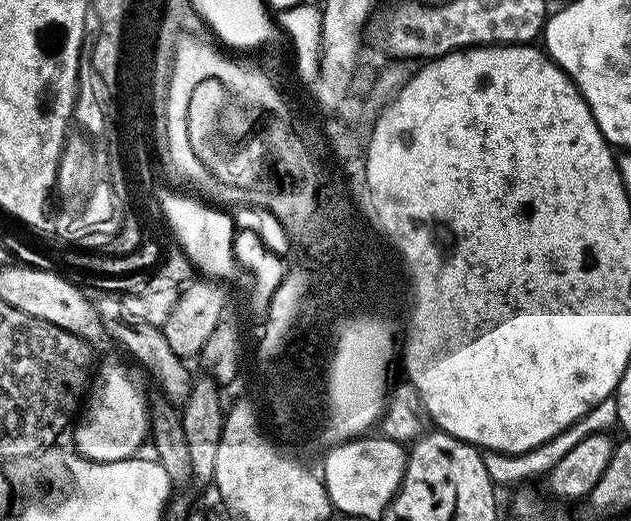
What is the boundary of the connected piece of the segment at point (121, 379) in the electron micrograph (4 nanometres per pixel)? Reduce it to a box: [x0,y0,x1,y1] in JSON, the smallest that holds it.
[73,360,152,464]

